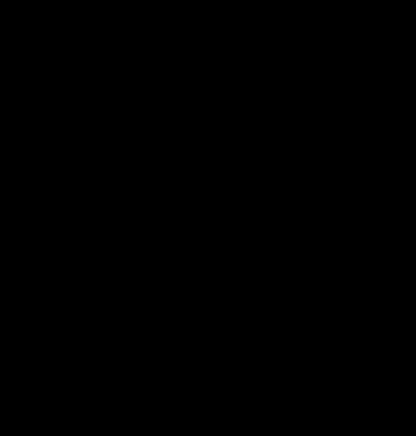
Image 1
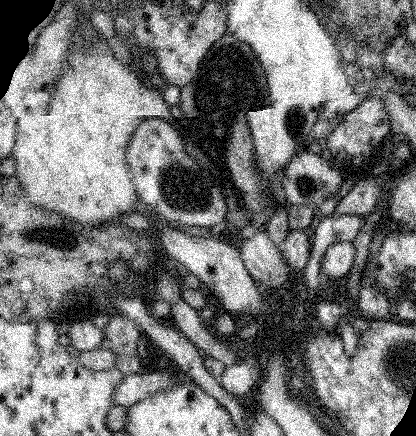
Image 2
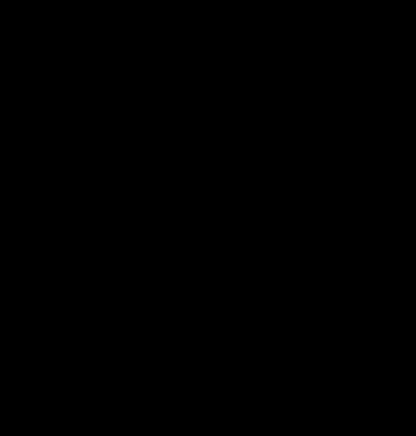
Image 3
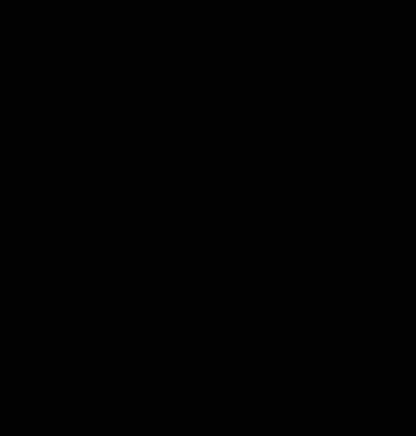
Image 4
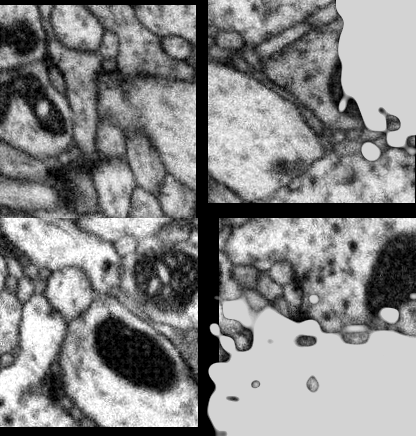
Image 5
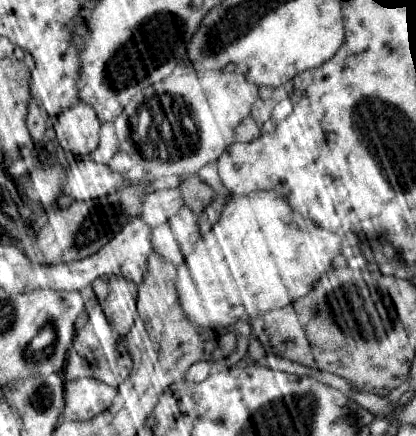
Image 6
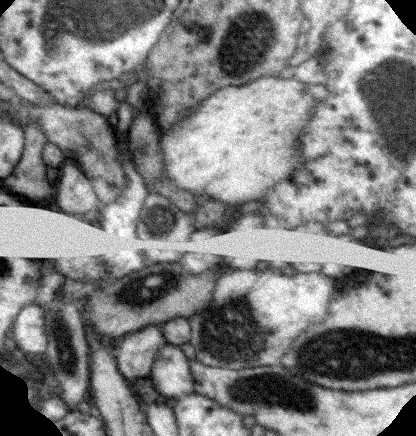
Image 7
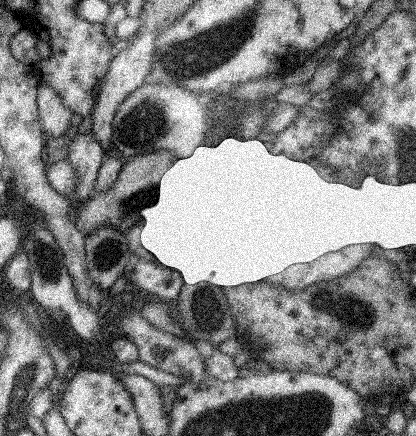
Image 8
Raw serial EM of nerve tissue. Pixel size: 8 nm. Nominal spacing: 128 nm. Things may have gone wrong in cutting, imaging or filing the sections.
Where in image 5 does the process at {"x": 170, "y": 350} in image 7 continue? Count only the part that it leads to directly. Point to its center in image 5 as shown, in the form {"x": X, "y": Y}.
{"x": 70, "y": 291}

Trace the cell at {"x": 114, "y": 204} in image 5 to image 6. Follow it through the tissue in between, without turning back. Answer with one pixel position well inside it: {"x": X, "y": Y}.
{"x": 128, "y": 255}

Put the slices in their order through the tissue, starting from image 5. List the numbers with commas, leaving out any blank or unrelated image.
5, 6, 7, 8, 2

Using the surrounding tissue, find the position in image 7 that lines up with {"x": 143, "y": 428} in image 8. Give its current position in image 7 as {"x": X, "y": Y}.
{"x": 14, "y": 95}

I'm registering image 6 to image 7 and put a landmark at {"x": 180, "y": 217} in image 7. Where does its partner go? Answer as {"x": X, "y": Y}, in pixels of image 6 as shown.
{"x": 187, "y": 236}

